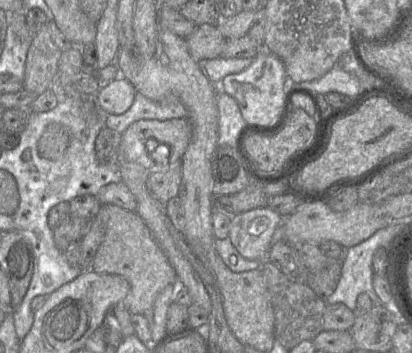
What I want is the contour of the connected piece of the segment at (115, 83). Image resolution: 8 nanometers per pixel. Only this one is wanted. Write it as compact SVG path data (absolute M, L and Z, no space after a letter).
M114 79L108 85L101 87L92 99L102 113L119 115L132 106L136 93L135 87L128 79Z

